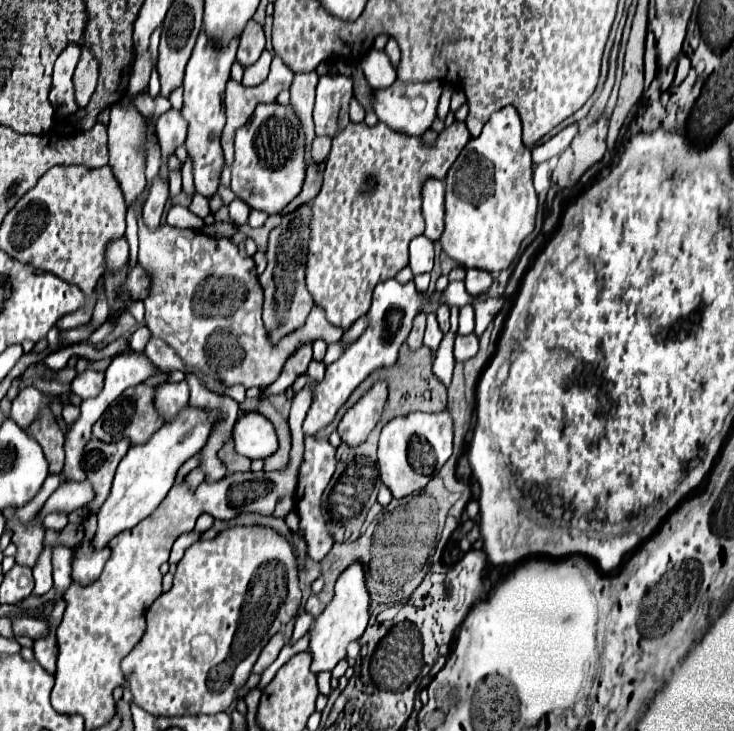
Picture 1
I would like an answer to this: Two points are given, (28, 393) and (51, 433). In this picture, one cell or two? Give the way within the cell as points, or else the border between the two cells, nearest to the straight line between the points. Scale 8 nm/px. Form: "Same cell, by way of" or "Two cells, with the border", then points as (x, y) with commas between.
Two cells, with the border (25, 429), (27, 429), (38, 418), (38, 415), (40, 414), (40, 411), (42, 409), (50, 408)

